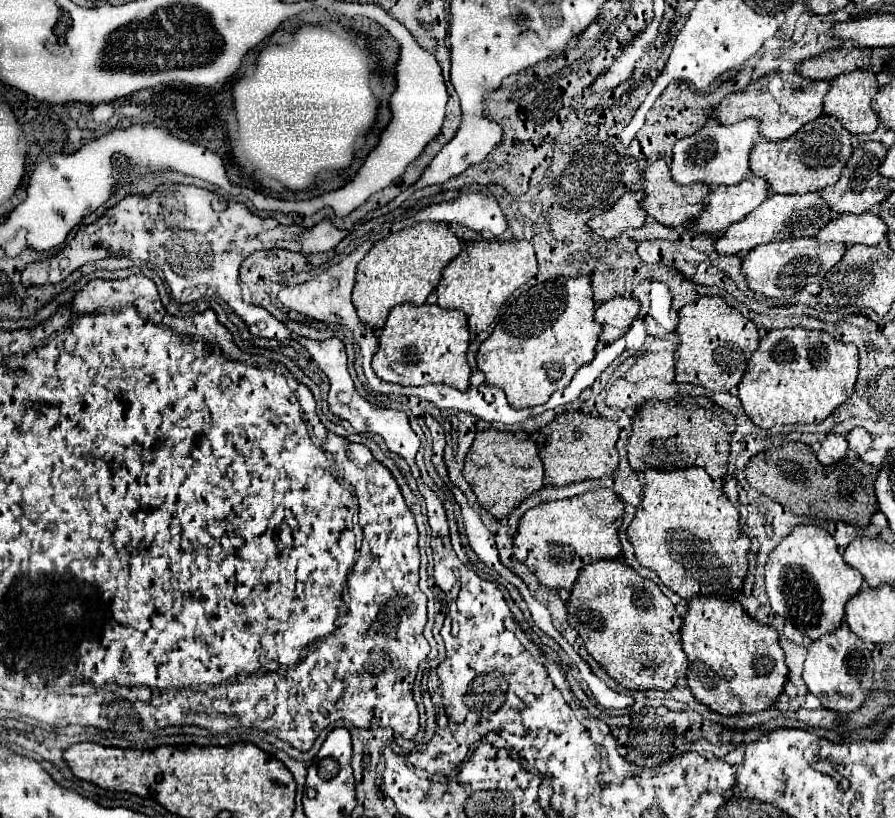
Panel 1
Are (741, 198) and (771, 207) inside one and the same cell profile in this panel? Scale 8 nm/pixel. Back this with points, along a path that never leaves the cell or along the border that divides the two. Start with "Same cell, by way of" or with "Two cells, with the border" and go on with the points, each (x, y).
Two cells, with the border (716, 238), (734, 222), (739, 222), (744, 216), (748, 216), (766, 198), (769, 198), (769, 195)

